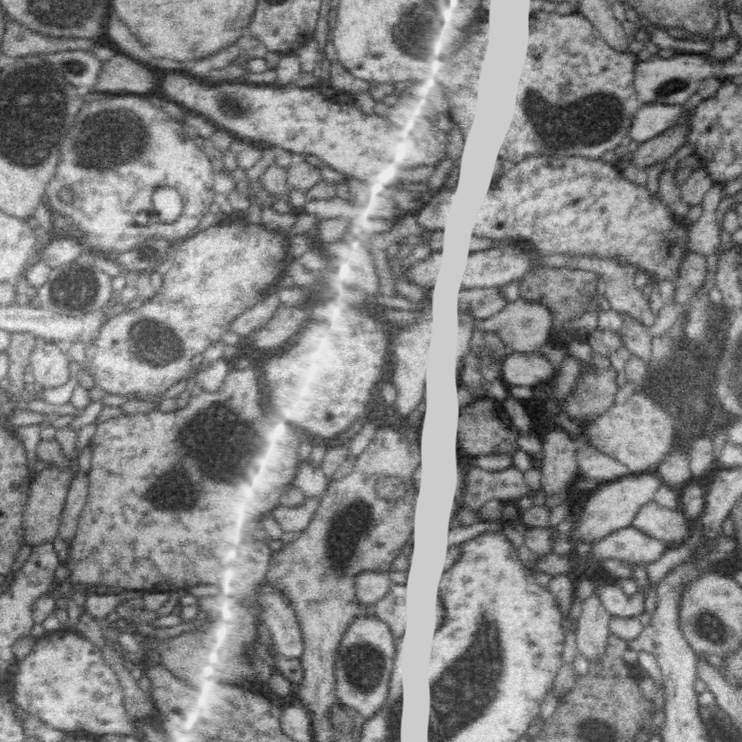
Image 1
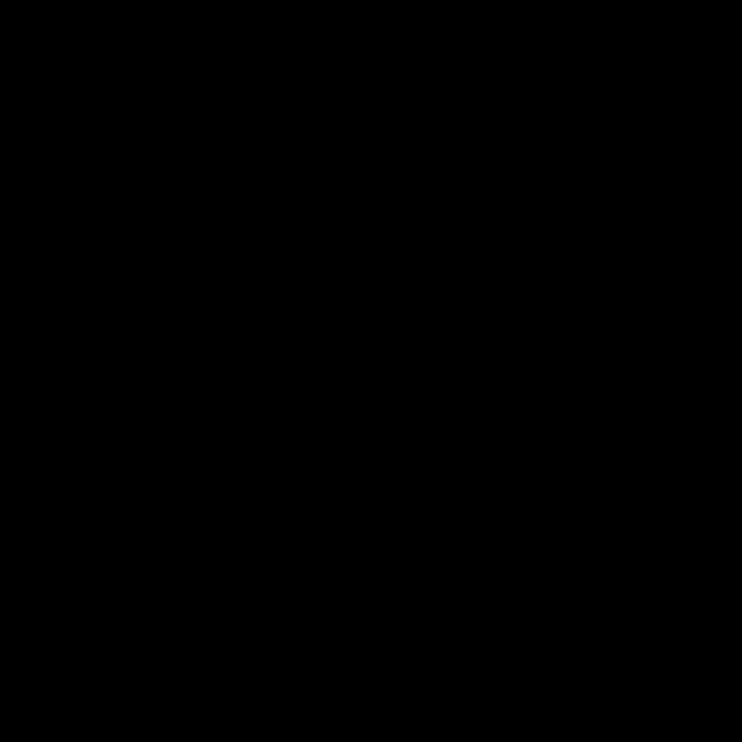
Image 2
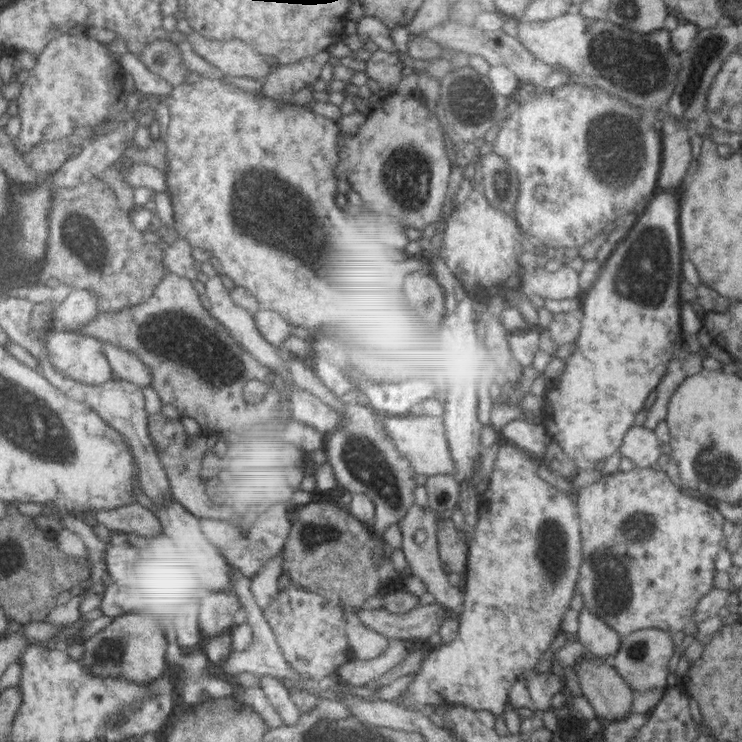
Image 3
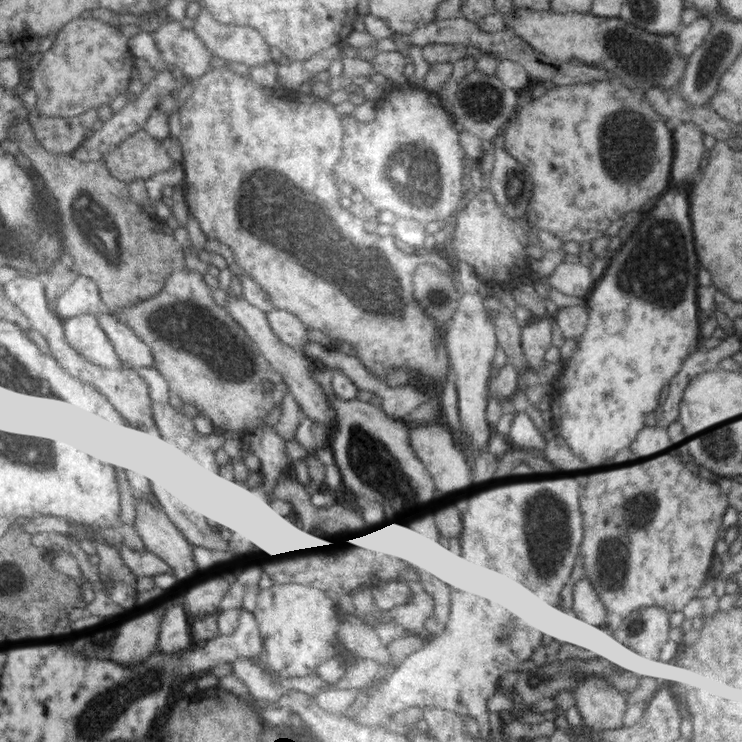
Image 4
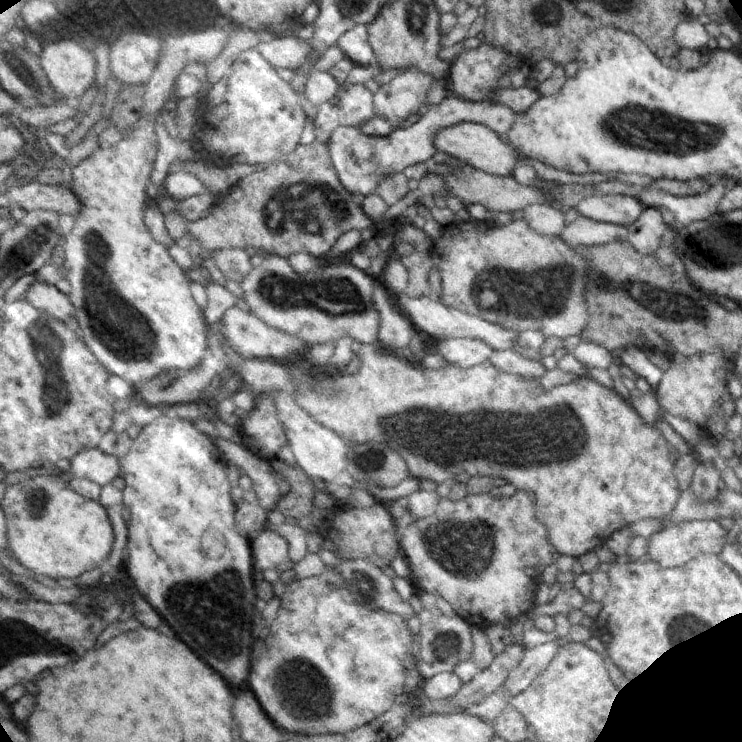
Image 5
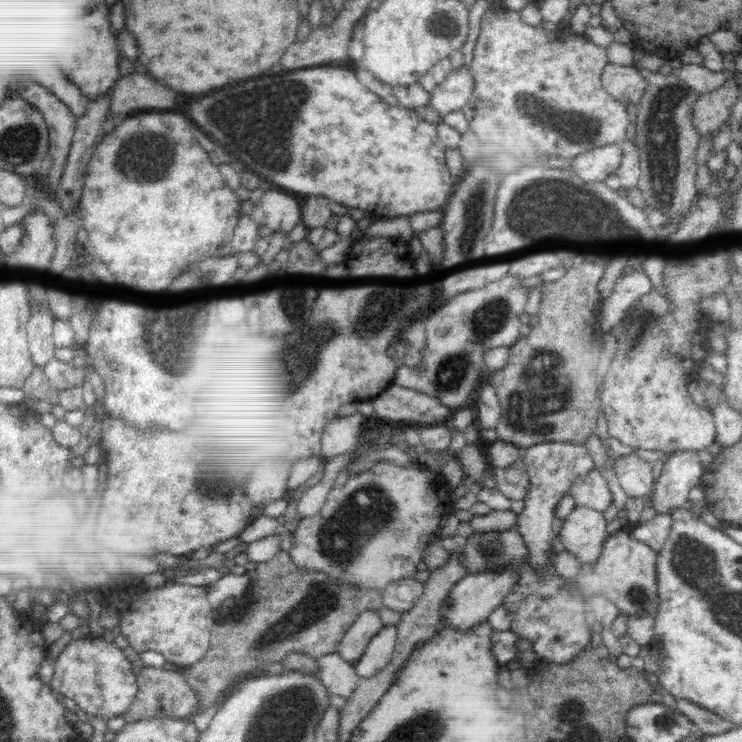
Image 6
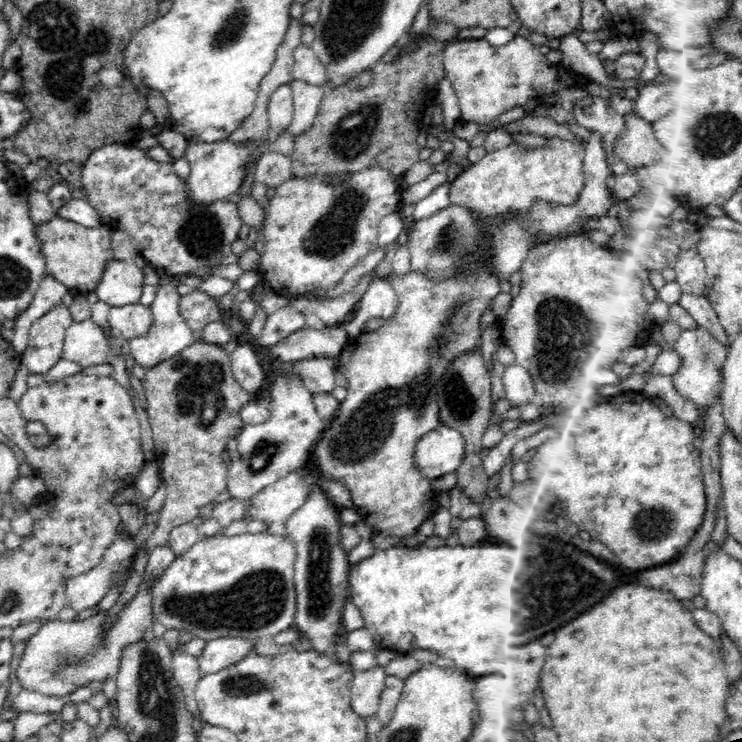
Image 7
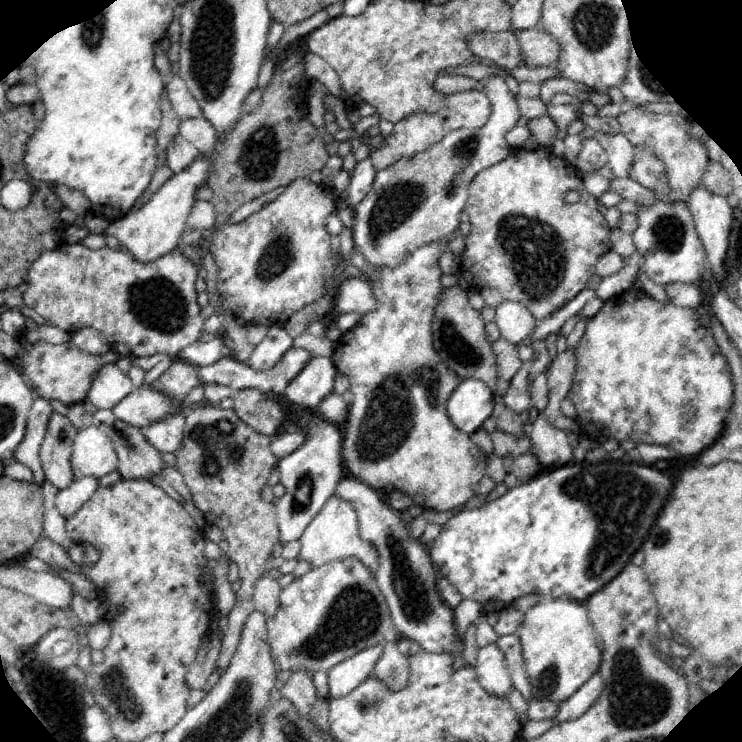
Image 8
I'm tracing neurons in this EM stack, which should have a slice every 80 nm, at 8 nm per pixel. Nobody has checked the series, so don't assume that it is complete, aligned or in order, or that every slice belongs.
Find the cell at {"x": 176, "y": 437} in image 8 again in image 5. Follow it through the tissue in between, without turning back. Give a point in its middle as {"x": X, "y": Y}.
{"x": 361, "y": 161}

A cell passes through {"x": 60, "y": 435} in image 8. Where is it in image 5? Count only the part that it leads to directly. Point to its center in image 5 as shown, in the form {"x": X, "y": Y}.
{"x": 288, "y": 52}

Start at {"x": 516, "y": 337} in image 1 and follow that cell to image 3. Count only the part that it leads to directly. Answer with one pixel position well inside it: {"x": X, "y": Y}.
{"x": 418, "y": 528}

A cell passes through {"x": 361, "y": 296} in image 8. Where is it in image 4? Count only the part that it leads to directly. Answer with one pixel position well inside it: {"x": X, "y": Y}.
{"x": 291, "y": 332}

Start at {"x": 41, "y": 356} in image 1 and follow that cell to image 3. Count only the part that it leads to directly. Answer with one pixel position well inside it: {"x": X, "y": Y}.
{"x": 385, "y": 67}

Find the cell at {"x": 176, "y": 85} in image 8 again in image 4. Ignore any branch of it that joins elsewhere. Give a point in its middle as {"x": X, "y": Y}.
{"x": 83, "y": 297}

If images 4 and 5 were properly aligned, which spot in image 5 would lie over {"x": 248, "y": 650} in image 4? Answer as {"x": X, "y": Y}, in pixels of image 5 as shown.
{"x": 289, "y": 72}

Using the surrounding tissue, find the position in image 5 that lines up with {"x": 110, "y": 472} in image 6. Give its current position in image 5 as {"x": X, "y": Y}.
{"x": 608, "y": 526}

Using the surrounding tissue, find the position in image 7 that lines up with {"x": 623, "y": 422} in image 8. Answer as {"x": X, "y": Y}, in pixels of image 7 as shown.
{"x": 585, "y": 508}

